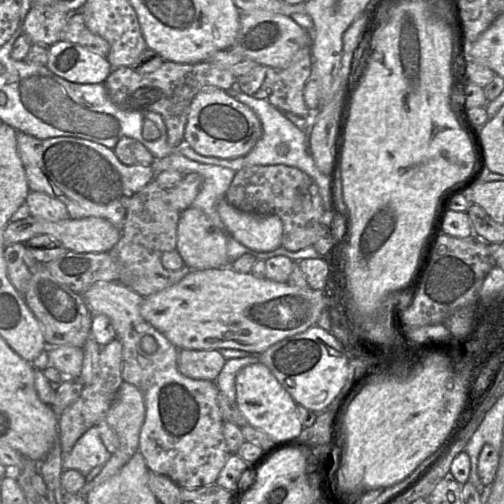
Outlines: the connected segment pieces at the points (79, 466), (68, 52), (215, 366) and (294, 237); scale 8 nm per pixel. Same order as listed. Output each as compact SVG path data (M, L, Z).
M97 426L88 429L63 459L63 469L75 469L84 476L86 483L100 474L112 453L104 445Z
M66 40L48 47L46 67L55 75L79 84L103 84L113 71L105 57Z
M179 350L177 366L179 371L195 380L215 381L226 359L219 350Z
M279 165L246 166L236 172L225 199L235 209L251 214L276 215L283 223L281 247L297 252L313 246L320 235L323 201L318 185L305 172Z

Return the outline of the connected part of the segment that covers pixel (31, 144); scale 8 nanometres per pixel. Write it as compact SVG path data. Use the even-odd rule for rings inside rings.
M17 131L17 150L22 161L30 191L43 192L62 201L72 219L99 217L108 220L120 232L126 218L126 201L150 183L157 175L151 165L124 165L114 150L77 137L38 139Z

